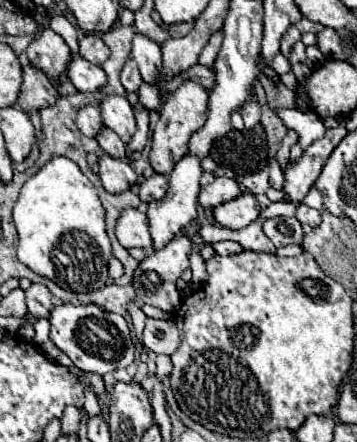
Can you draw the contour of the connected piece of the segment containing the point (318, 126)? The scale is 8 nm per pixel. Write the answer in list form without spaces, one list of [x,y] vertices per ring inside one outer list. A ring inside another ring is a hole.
[[[272,109],[276,117],[292,131],[298,133],[298,149],[292,149],[292,159],[298,159],[298,155],[316,139],[320,139],[326,131],[322,125],[322,119],[316,113],[302,113],[298,109]]]

